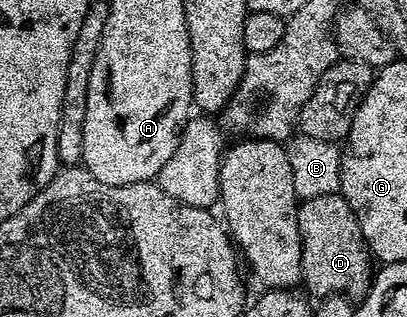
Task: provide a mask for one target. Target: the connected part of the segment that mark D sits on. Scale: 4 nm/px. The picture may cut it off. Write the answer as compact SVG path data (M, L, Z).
M341 191L302 200L298 205L298 229L302 247L302 284L311 297L325 298L335 293L351 298L366 295L376 264L356 214L342 197Z

